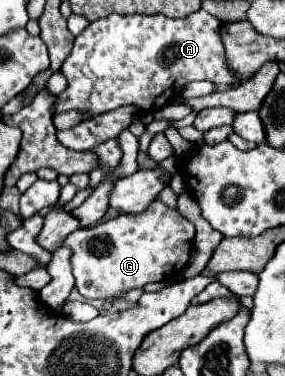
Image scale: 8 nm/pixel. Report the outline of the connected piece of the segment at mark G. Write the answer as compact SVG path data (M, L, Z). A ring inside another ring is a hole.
M156 200L142 214L122 214L92 228L80 228L66 238L72 248L72 268L78 292L88 300L122 298L132 288L178 276L192 252L194 226L178 212Z

